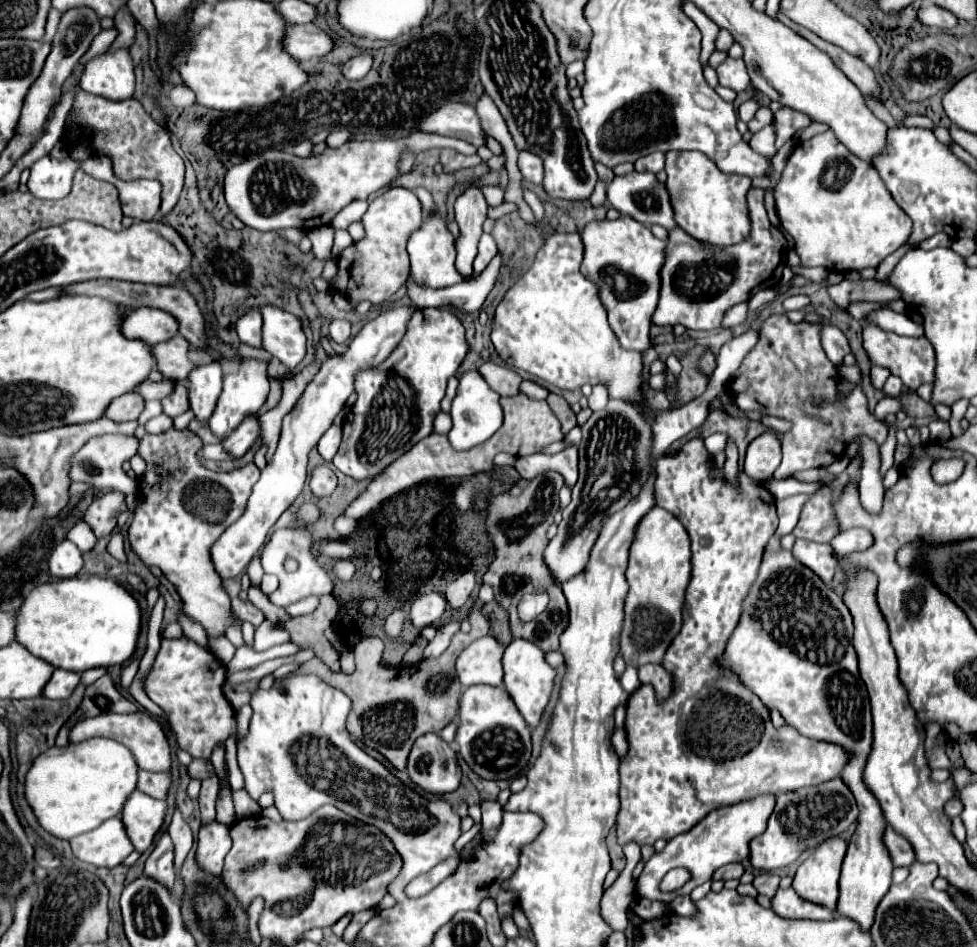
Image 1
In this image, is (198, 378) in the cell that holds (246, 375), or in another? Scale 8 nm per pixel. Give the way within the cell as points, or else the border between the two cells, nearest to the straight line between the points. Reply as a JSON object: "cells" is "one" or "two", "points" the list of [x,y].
{"cells":"two","points":[[209,422],[222,393],[222,380],[225,372]]}

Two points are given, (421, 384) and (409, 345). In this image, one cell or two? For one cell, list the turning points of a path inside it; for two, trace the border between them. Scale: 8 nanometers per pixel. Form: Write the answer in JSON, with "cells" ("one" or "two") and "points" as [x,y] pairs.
{"cells":"one","points":[[426,375]]}

